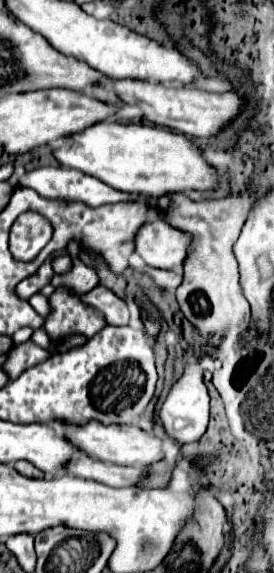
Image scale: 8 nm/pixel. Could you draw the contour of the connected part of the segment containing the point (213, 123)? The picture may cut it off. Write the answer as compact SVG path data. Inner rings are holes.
M113 79L113 89L121 103L137 105L151 123L169 127L187 137L209 137L219 133L243 107L239 93L207 93L191 87L163 85L153 79Z

